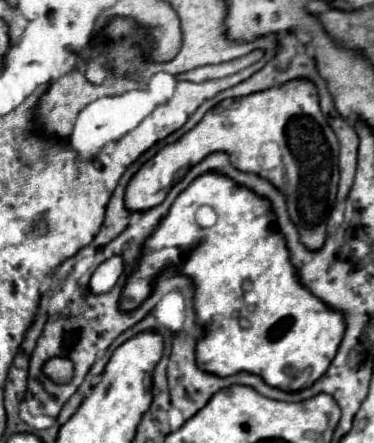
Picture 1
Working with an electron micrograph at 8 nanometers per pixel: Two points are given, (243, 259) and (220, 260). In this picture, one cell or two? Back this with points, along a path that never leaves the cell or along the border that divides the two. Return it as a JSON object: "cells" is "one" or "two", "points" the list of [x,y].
{"cells":"one","points":[[231,249]]}

